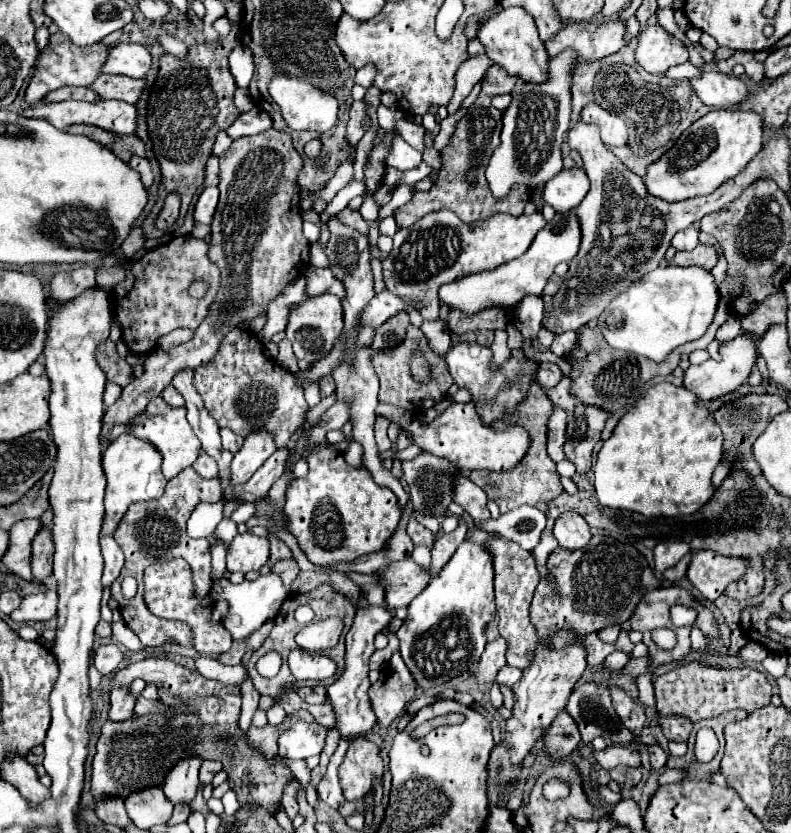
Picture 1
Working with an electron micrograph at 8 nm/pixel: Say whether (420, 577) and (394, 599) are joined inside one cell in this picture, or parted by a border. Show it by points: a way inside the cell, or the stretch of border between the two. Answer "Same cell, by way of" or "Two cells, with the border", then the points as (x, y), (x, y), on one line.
Same cell, by way of (406, 590)

